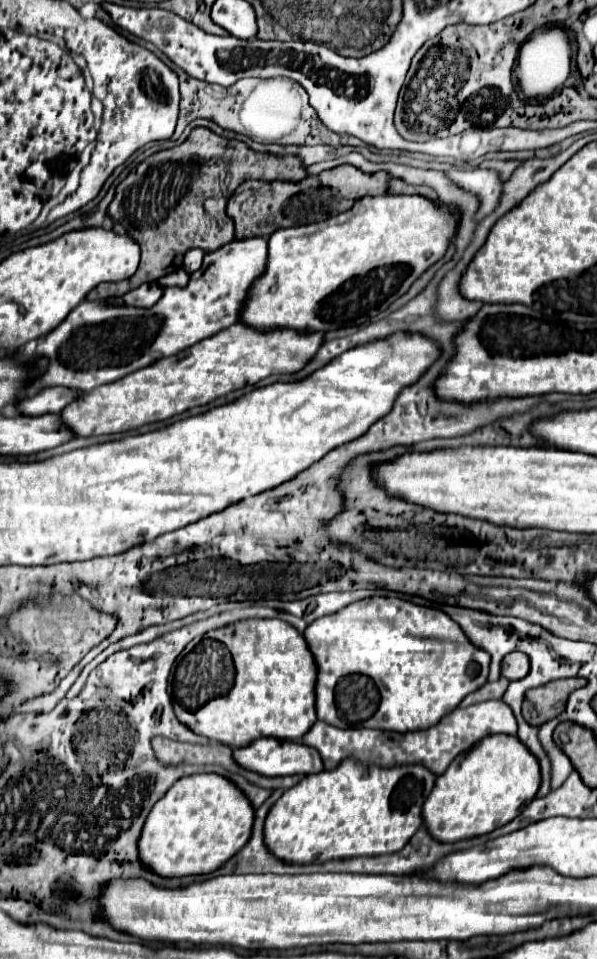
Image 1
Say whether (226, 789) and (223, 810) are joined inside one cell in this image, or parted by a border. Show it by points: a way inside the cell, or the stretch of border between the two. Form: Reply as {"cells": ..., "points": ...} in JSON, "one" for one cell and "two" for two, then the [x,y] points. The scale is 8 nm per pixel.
{"cells":"one","points":[[226,800]]}

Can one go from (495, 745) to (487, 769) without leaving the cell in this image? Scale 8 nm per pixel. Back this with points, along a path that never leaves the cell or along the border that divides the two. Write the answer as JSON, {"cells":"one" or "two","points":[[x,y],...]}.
{"cells":"one","points":[[488,769]]}

